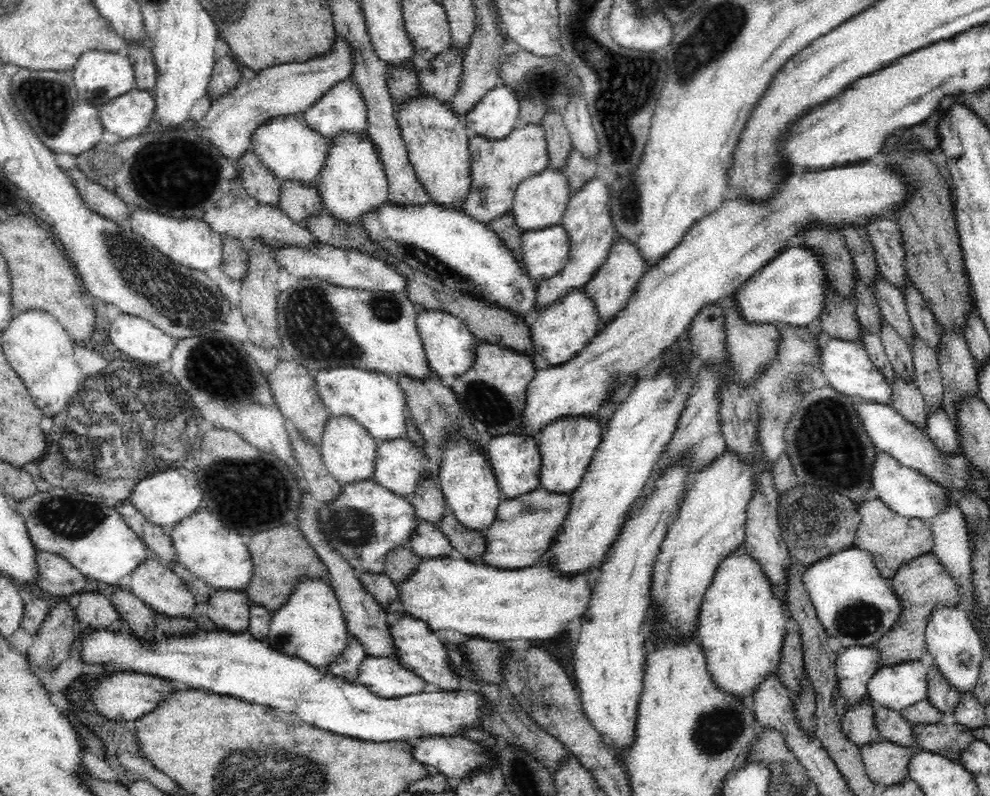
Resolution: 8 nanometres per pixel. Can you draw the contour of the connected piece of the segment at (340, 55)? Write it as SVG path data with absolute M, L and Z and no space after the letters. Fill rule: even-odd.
M337 37L333 47L318 58L310 58L308 62L268 66L256 72L256 76L251 79L241 79L232 90L220 94L214 100L194 126L198 128L200 136L220 149L228 160L234 158L238 161L244 152L251 150L252 134L260 124L284 114L303 114L326 90L336 86L336 82L351 79L352 74L352 47L348 41Z

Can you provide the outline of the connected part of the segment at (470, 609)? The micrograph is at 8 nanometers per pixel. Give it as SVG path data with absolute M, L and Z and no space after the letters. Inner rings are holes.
M448 556L438 559L420 559L416 570L398 584L400 602L407 613L423 620L436 630L456 630L469 637L480 637L488 640L536 640L556 638L566 632L569 624L577 625L580 617L588 608L591 599L595 574L591 571L577 574L574 577L560 576L560 572L546 564L545 558L536 564L521 569L496 569L486 564L474 563L468 559L454 559Z

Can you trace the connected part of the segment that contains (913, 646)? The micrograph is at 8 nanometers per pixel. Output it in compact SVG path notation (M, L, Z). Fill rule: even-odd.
M932 551L903 564L889 583L900 599L900 618L896 620L892 630L888 630L878 642L874 642L880 657L878 668L920 660L922 654L927 652L925 630L933 608L941 603L951 603L951 606L959 606L960 603L960 587L956 585L954 577L948 573L944 563L940 562Z

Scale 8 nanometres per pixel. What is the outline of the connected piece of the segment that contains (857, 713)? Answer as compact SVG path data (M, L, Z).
M868 695L854 706L848 706L848 712L841 717L842 732L850 742L862 748L870 742L876 742L879 732L875 725L875 713Z

